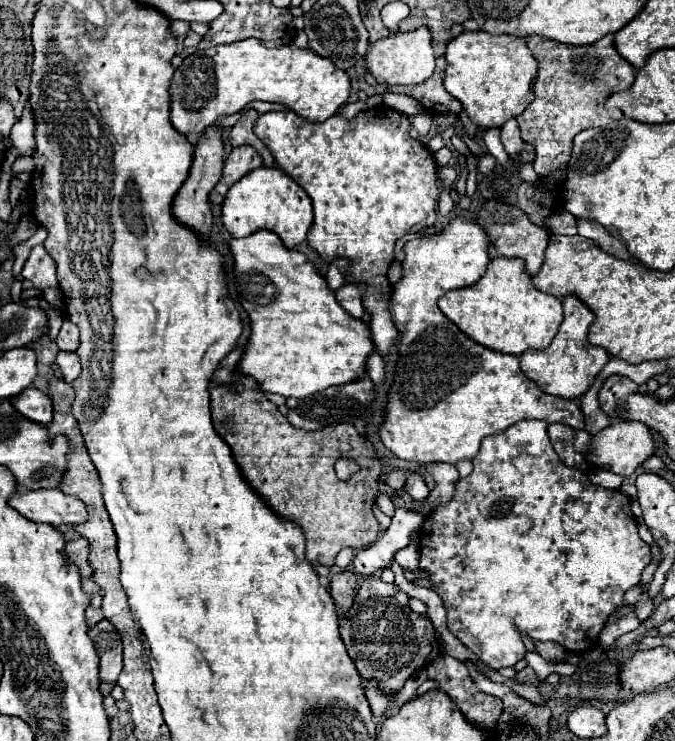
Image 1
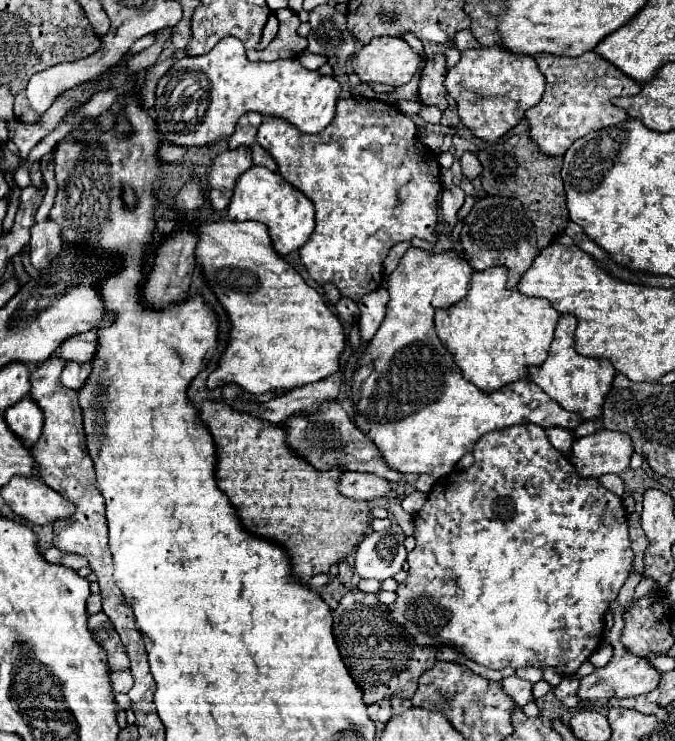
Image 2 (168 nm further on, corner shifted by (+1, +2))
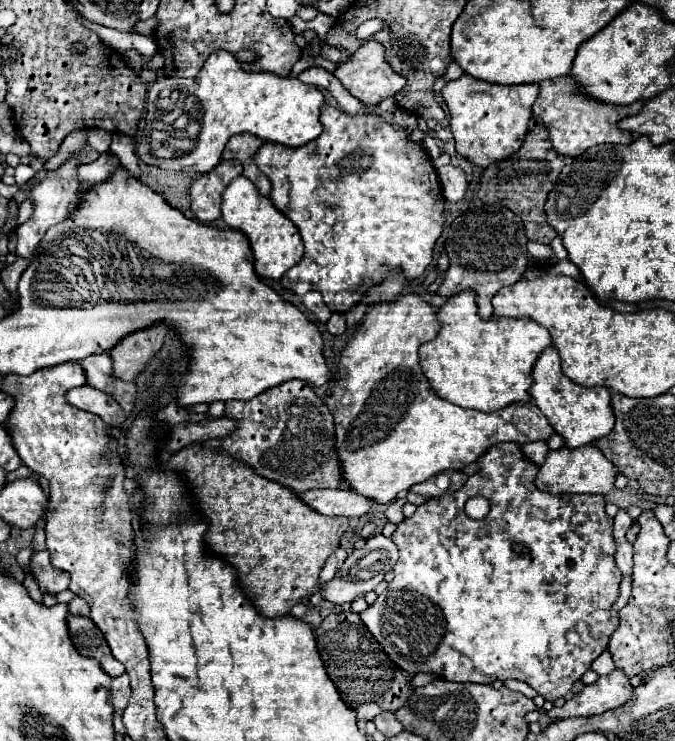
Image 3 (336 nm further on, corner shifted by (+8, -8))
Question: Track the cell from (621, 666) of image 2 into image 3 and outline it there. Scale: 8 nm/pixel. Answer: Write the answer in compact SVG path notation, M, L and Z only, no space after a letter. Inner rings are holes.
M612 671L598 677L596 683L586 685L578 695L566 701L564 707L554 707L548 715L556 721L568 717L592 717L624 705L632 697L632 685L622 671Z

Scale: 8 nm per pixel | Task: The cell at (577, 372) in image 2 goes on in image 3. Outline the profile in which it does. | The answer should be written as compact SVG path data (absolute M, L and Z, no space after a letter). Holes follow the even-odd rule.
M548 347L532 369L532 387L530 395L538 409L548 417L550 425L558 435L564 437L564 445L568 449L578 449L582 445L590 445L596 439L608 435L614 429L614 413L610 403L610 391L604 387L580 387L562 375L560 357L554 347Z

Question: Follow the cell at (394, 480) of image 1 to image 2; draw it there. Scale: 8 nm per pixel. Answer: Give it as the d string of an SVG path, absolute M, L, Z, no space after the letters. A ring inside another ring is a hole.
M349 471L343 473L339 481L339 491L351 499L375 499L375 497L385 497L391 493L391 483L383 477L371 475L371 473L359 473L359 471Z

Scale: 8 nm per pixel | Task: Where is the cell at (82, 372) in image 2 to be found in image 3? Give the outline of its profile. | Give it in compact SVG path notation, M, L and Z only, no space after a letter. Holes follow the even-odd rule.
M90 385L76 387L74 391L68 391L68 401L72 405L76 405L78 409L82 409L82 411L90 411L90 413L102 417L102 421L108 427L120 429L124 419L126 419L122 407L114 401L112 395L108 395L104 391L98 391Z

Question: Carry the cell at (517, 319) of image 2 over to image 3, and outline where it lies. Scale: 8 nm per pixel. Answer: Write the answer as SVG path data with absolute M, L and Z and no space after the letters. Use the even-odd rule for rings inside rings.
M462 291L450 297L438 311L440 331L434 341L418 351L420 367L430 389L464 409L498 411L512 403L528 403L532 367L540 353L550 347L550 335L532 319L478 319L476 297Z

